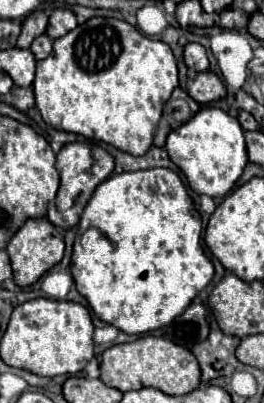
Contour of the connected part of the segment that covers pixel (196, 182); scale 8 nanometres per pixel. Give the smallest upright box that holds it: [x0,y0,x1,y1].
[165,106,247,198]

